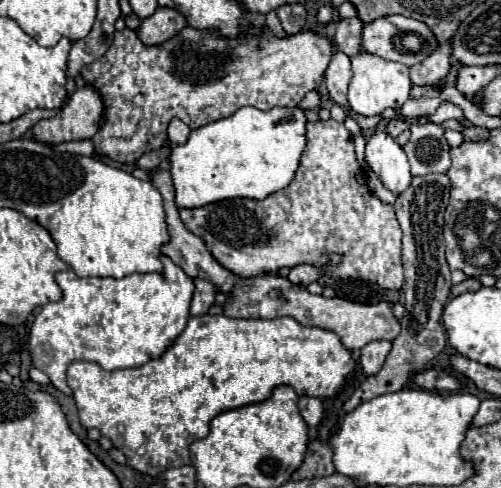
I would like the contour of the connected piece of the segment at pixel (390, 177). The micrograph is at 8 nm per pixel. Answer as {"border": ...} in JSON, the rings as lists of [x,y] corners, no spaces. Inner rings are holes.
{"border":[[[374,131],[366,141],[366,161],[378,175],[386,189],[394,195],[404,193],[410,187],[412,175],[406,153],[402,147],[384,131]]]}

